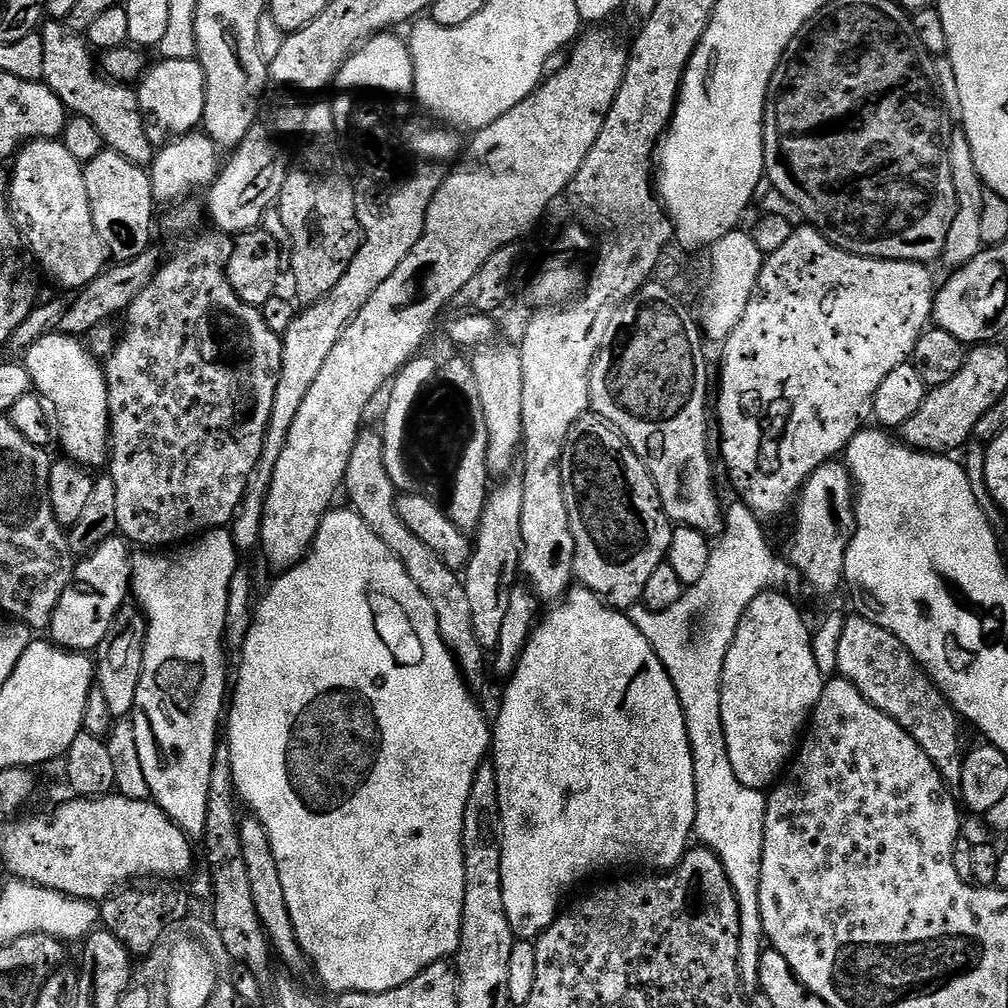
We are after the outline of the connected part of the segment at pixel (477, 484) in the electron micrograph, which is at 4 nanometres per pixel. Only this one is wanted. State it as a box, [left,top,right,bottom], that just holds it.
[444,356,490,534]

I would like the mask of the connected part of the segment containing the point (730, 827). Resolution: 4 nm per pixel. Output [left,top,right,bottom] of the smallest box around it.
[630,502,794,998]

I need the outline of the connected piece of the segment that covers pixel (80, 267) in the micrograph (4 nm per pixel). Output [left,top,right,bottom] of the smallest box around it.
[6,139,106,289]

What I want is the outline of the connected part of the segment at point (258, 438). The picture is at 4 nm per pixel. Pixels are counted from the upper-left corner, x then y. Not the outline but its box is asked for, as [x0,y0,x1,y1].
[104,230,284,550]

